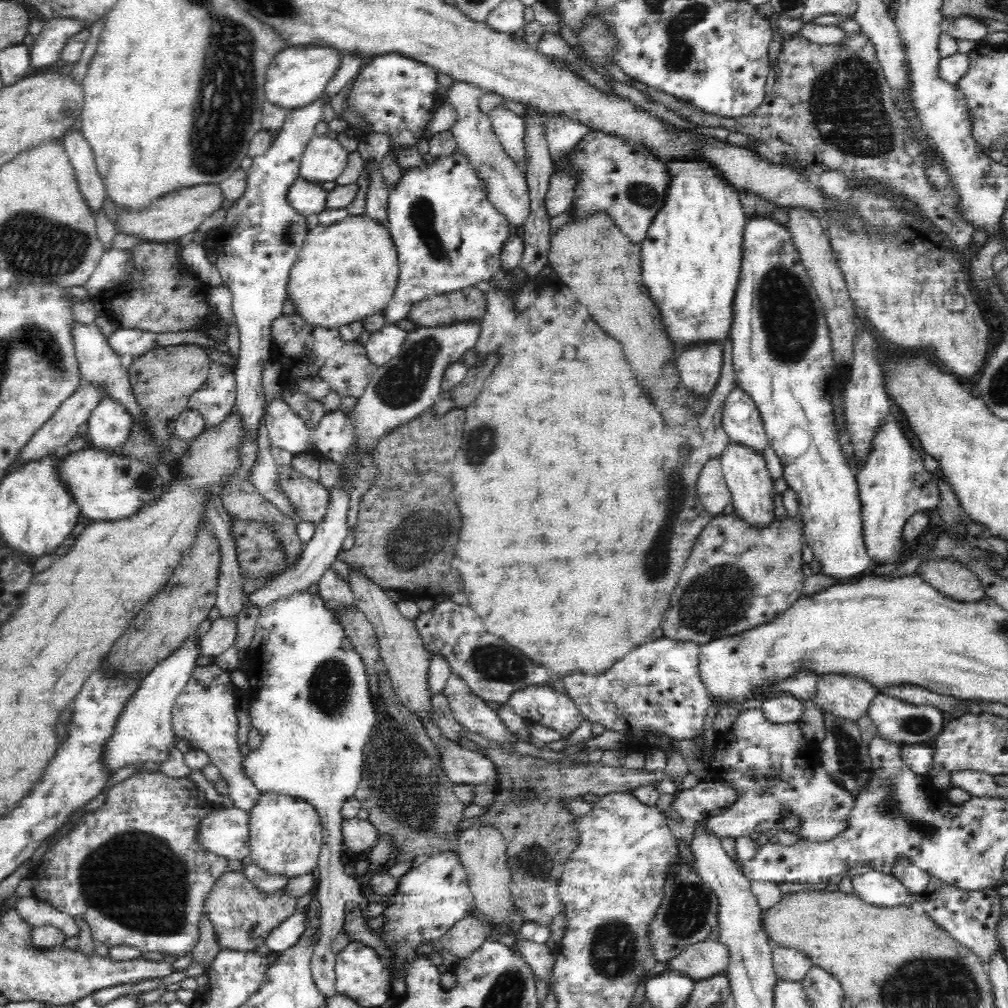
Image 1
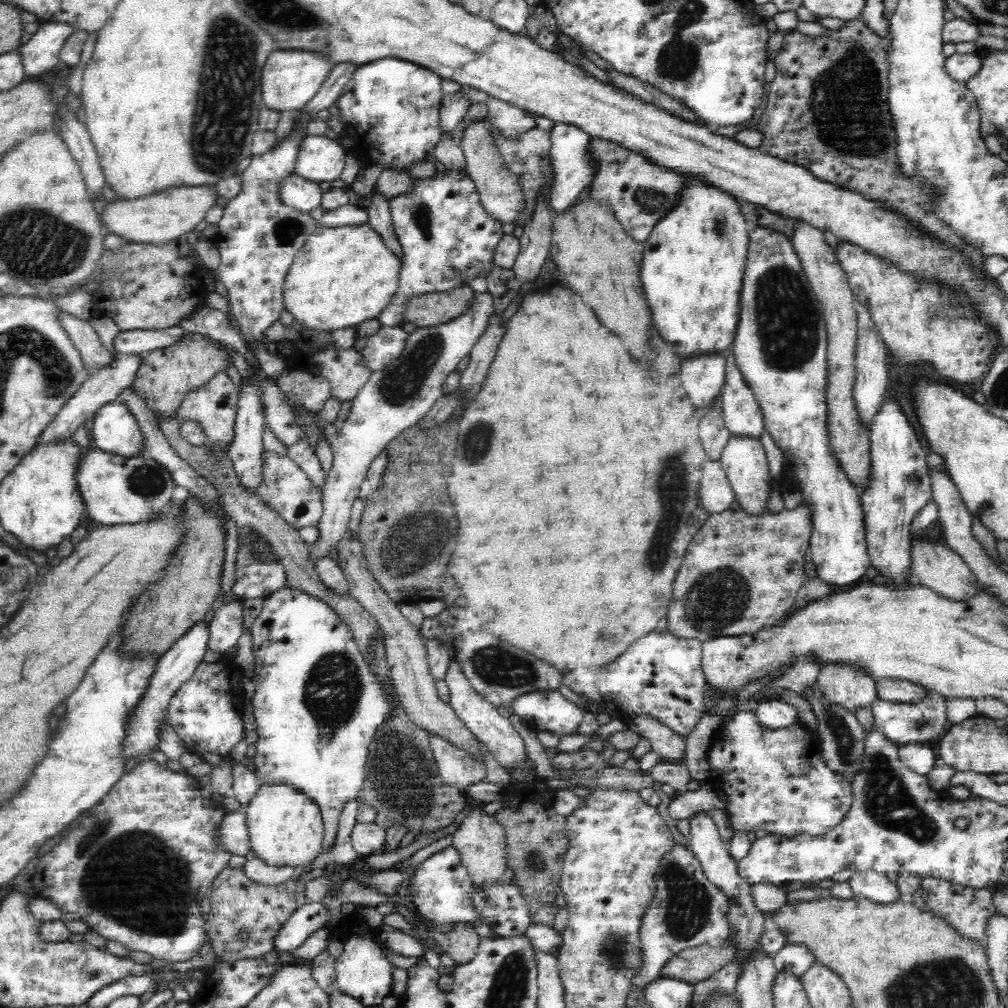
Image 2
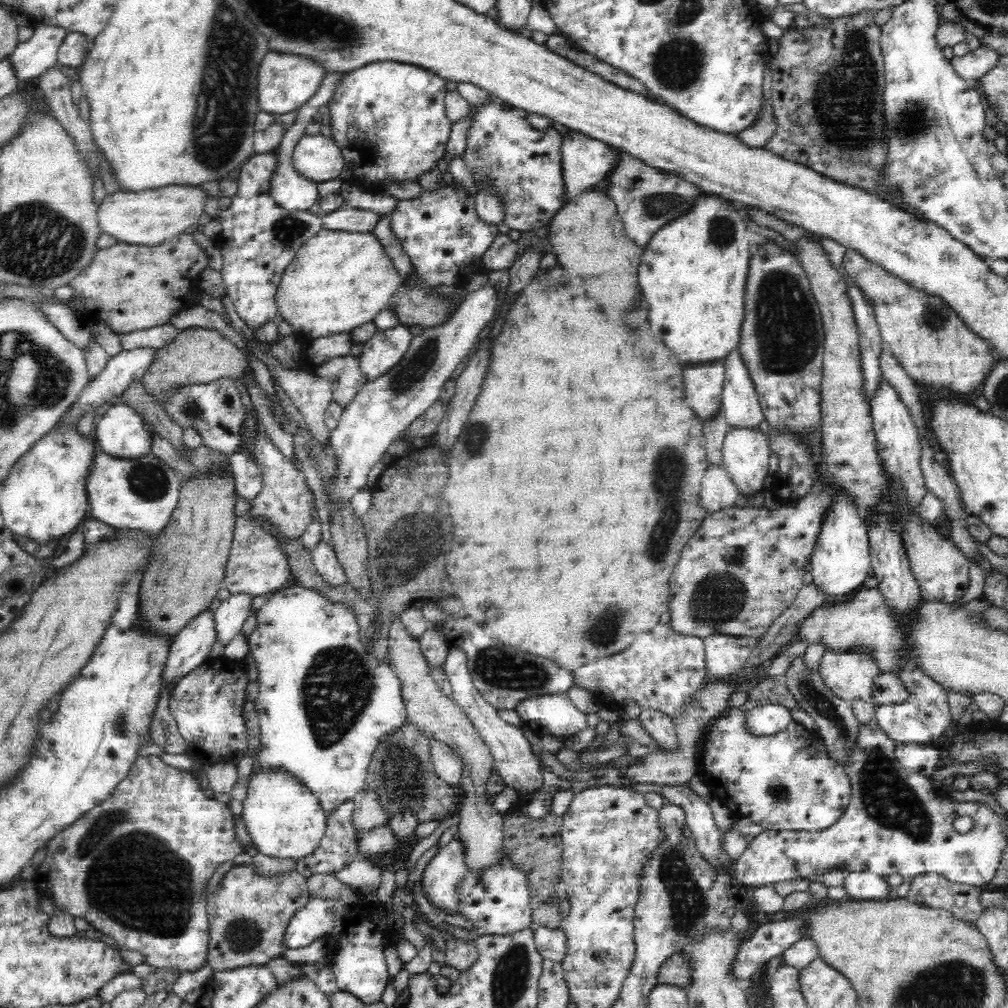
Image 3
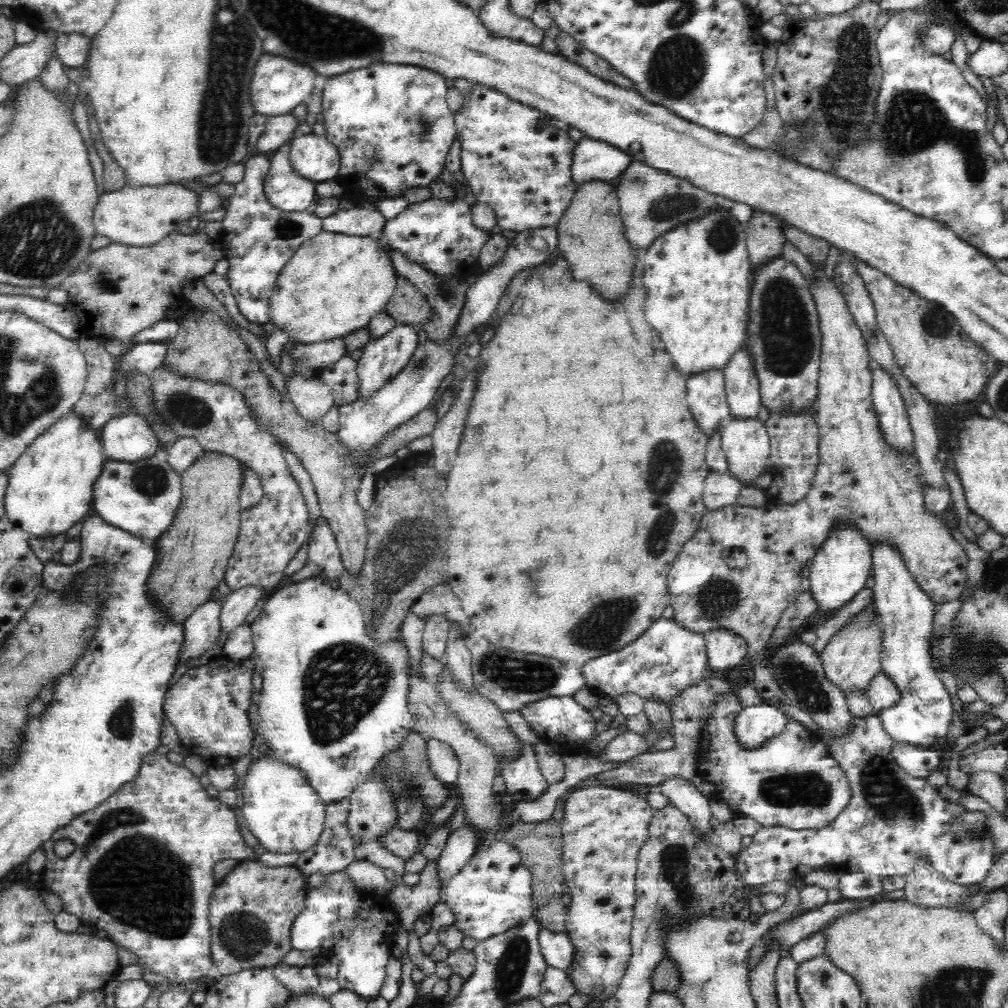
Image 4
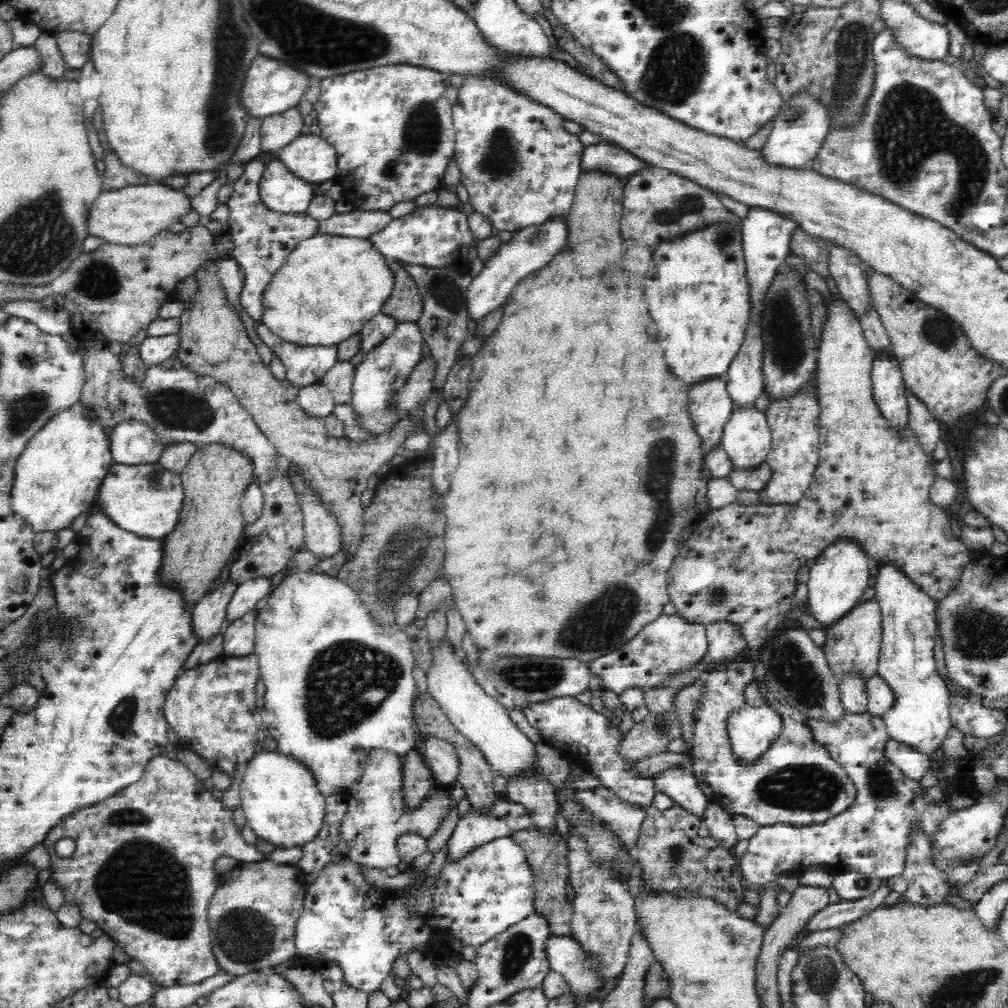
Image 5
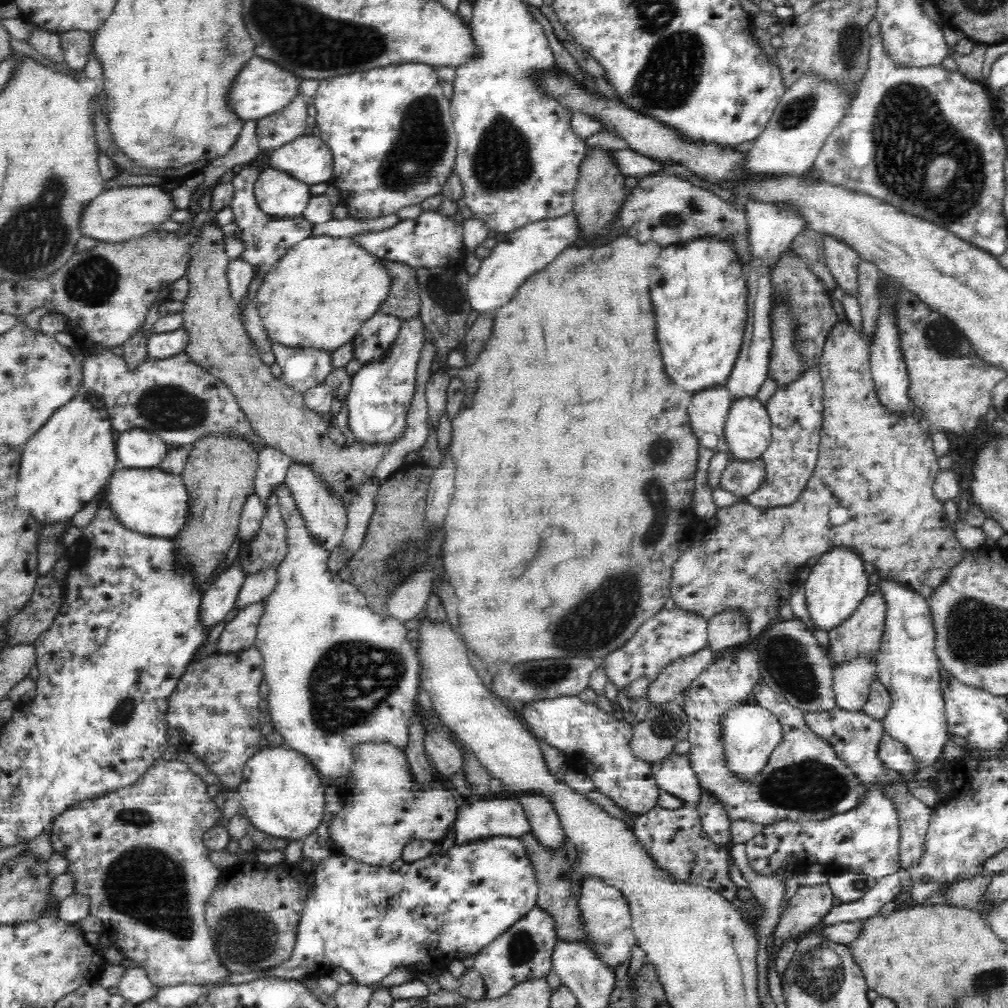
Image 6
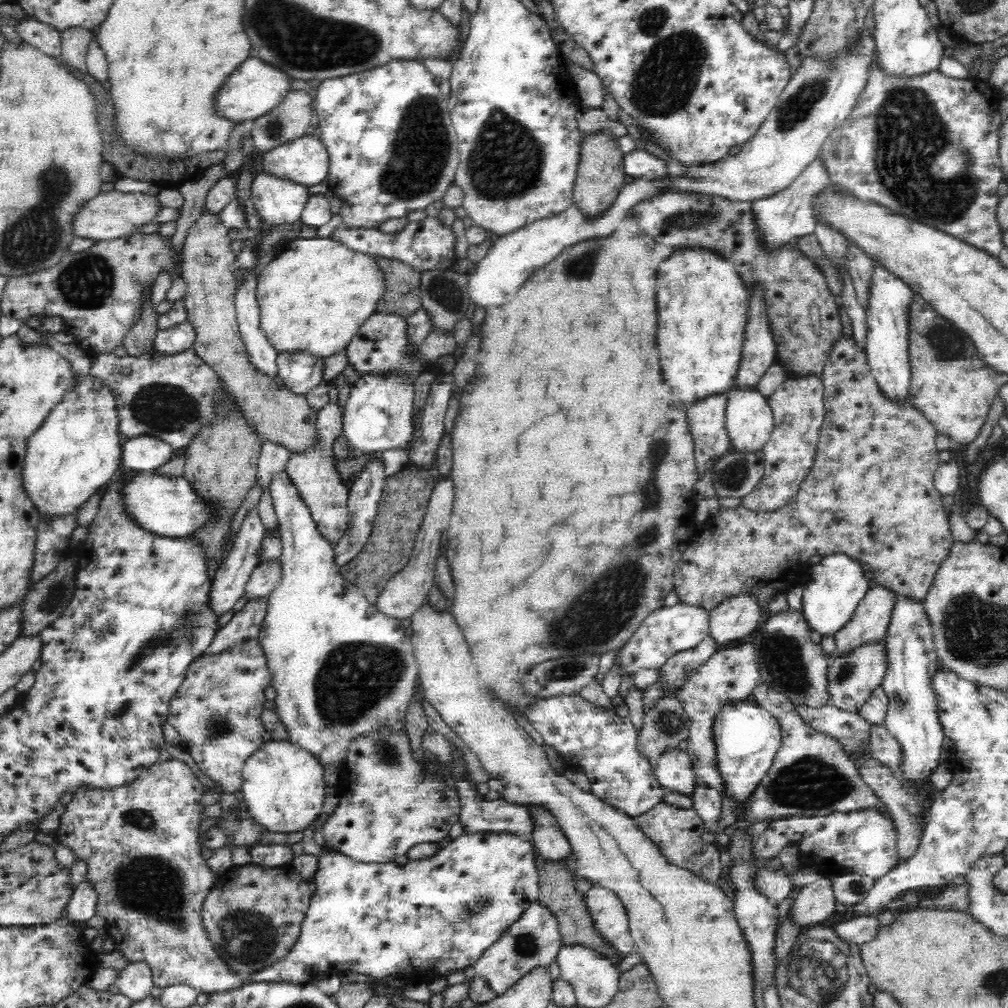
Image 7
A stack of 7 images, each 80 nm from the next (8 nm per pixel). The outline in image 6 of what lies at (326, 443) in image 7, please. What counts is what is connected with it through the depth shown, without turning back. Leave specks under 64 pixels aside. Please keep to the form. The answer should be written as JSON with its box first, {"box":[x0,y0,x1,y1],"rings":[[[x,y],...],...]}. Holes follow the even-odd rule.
{"box":[284,462,347,553],"rings":[[[292,462],[287,470],[284,485],[290,491],[311,539],[322,545],[329,553],[337,549],[342,544],[347,527],[347,512],[342,499],[334,497],[330,489],[326,489],[326,483],[320,481],[320,477],[314,471],[310,471],[310,467],[300,463]]]}

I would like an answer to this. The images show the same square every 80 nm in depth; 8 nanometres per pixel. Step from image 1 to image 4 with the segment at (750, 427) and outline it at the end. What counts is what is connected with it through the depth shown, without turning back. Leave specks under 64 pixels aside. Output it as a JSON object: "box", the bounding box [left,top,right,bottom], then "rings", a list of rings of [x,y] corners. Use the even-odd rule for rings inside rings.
{"box":[724,348,761,419],"rings":[[[742,348],[724,366],[724,390],[729,419],[756,419],[761,398],[752,357]]]}

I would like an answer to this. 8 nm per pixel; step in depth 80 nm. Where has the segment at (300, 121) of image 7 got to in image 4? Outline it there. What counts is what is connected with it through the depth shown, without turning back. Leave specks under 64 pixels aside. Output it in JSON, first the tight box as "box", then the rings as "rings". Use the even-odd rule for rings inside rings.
{"box":[254,114,296,154],"rings":[[[291,114],[269,117],[264,132],[256,138],[256,144],[254,144],[257,154],[278,150],[288,136],[296,133],[294,131],[296,127],[296,119]]]}

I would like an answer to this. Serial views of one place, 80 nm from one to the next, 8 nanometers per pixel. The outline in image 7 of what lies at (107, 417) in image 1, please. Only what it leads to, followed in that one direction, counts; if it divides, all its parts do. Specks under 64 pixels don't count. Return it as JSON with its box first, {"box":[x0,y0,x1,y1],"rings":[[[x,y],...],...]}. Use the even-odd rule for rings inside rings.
{"box":[120,435,174,471],"rings":[[[145,435],[124,440],[122,448],[120,464],[124,470],[130,471],[156,470],[174,454],[174,449],[166,442]]]}

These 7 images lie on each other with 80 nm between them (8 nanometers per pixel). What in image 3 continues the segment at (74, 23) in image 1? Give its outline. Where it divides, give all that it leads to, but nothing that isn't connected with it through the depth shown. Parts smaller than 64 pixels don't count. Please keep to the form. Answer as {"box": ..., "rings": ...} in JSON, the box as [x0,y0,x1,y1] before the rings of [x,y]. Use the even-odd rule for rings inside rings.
{"box":[9,25,67,80],"rings":[[[35,25],[32,38],[21,42],[9,56],[17,79],[32,80],[54,67],[59,46],[67,34],[62,27]]]}

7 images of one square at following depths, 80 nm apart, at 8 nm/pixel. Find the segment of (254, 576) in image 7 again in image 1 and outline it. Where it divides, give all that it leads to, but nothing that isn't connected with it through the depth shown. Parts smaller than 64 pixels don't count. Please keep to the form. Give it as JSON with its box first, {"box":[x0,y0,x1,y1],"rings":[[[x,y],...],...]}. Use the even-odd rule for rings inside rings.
{"box":[199,617,236,657],"rings":[[[219,617],[199,642],[199,655],[215,657],[226,652],[236,638],[236,619]]]}

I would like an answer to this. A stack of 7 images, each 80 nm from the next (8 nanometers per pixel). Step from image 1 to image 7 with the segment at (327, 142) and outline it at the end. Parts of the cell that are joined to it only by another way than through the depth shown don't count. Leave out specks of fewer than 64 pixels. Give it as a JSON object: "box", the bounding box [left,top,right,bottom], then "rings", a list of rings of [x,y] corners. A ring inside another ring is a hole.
{"box":[262,135,329,186],"rings":[[[304,135],[266,151],[262,170],[278,179],[316,186],[327,179],[329,154],[321,139]]]}

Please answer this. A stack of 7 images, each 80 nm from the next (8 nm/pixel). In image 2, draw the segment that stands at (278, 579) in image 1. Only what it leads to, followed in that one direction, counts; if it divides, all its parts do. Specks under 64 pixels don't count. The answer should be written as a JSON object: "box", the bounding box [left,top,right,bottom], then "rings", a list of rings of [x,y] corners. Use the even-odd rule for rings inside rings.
{"box":[308,291,493,568],"rings":[[[488,291],[476,295],[475,298],[476,302],[474,302],[472,308],[456,320],[437,324],[436,326],[418,327],[413,334],[409,334],[400,356],[395,358],[390,365],[374,371],[370,379],[366,381],[366,384],[352,399],[351,413],[348,414],[348,418],[339,428],[340,438],[334,442],[334,448],[332,449],[332,468],[327,481],[323,484],[323,513],[316,526],[319,536],[317,540],[309,545],[308,550],[308,557],[310,557],[312,567],[315,568],[320,559],[330,557],[332,547],[335,547],[343,539],[343,536],[348,533],[347,528],[350,522],[352,503],[356,499],[362,480],[364,480],[367,473],[371,472],[374,458],[382,452],[382,449],[386,449],[394,436],[402,432],[404,428],[414,426],[421,418],[426,416],[437,398],[442,396],[442,387],[447,377],[457,370],[458,363],[474,348],[476,342],[484,333],[489,315],[493,312],[493,298]]]}

